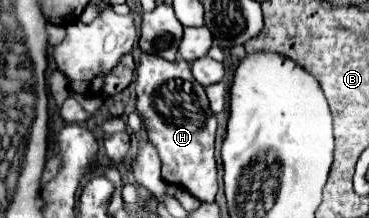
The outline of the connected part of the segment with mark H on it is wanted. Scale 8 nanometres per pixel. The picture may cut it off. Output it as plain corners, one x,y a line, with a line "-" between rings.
141,54
135,94
137,112
161,156
163,180
185,188
201,202
213,202
217,194
217,164
213,156
217,118
209,110
205,88
193,78
189,64
183,58
169,62
155,54

